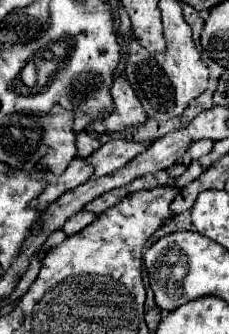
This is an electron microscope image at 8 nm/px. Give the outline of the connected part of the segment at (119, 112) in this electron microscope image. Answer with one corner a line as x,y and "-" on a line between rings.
115,79
111,87
111,95
115,101
115,111
107,119
103,119
103,125
109,133
127,131
131,127
145,125
147,115
127,79

